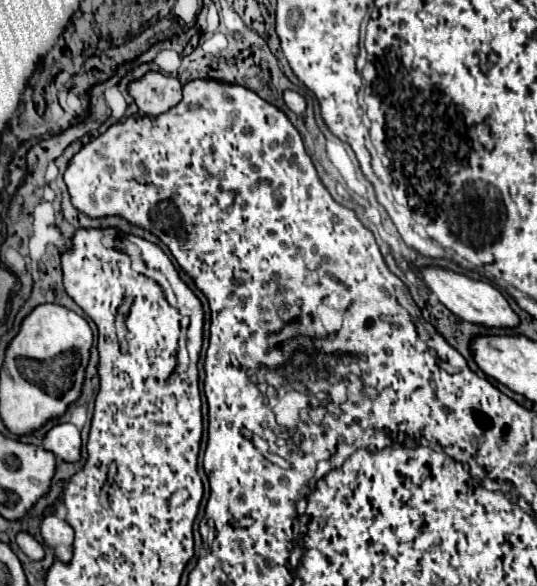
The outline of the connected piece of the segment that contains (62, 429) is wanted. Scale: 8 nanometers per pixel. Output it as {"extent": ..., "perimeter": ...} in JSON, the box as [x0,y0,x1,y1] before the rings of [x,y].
{"extent":[44,423,82,463],"perimeter":[[[62,423],[52,427],[44,439],[44,449],[54,453],[54,457],[62,461],[68,463],[80,461],[80,449],[82,449],[80,429],[72,423]]]}

